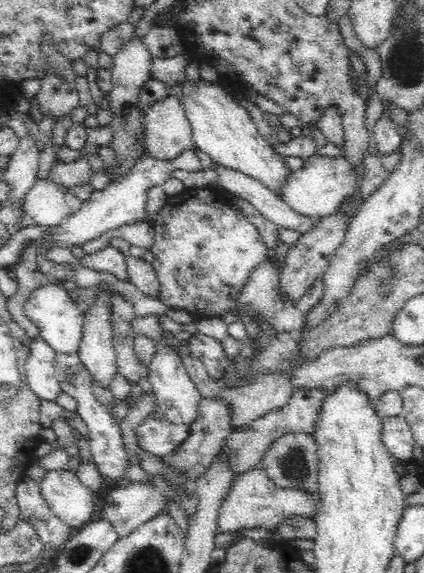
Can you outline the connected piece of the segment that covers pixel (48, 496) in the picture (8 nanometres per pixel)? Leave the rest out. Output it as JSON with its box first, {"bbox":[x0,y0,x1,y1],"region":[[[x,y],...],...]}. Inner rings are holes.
{"bbox":[39,469,95,528],"region":[[[75,469],[46,471],[39,487],[52,512],[70,528],[80,528],[92,520],[95,491],[80,482]]]}

